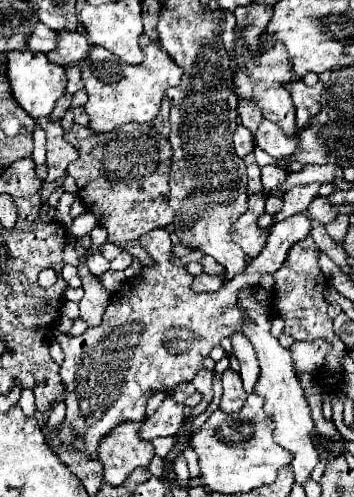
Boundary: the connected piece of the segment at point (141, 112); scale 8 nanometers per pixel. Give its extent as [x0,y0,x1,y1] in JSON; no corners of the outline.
[80,42,180,132]

